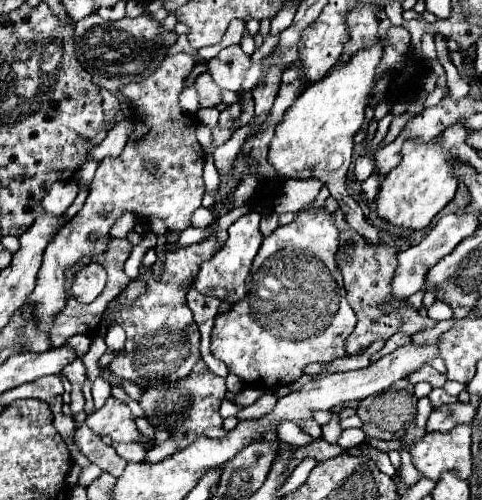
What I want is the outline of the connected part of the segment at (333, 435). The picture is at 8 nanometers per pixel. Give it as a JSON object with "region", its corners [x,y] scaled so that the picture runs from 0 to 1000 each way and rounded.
{"region":[[[697,814],[697,822],[693,822],[693,838],[668,854],[668,878],[680,882],[680,886],[689,886],[689,890],[701,886],[710,862],[714,862],[714,858],[705,854],[705,846],[701,846],[701,822],[705,822],[705,814]]]}

